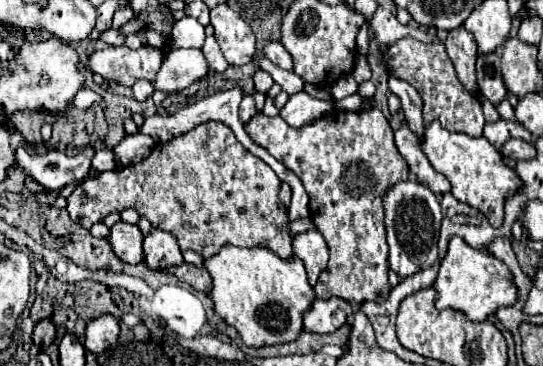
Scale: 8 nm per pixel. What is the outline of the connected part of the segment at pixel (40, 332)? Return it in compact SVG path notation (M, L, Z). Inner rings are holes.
M49 319L39 321L33 331L33 341L39 347L49 347L55 341L55 325Z

